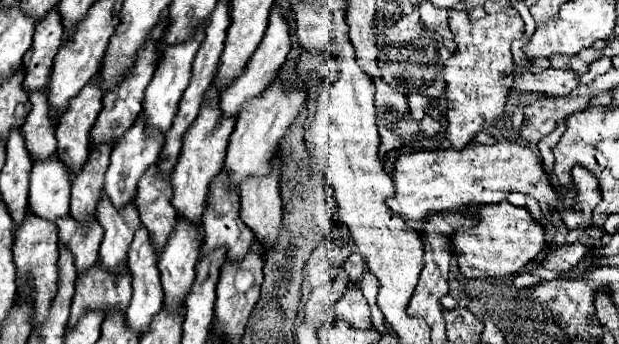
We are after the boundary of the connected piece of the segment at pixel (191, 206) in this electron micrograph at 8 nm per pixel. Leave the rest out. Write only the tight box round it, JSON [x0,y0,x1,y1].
[172,85,236,223]

